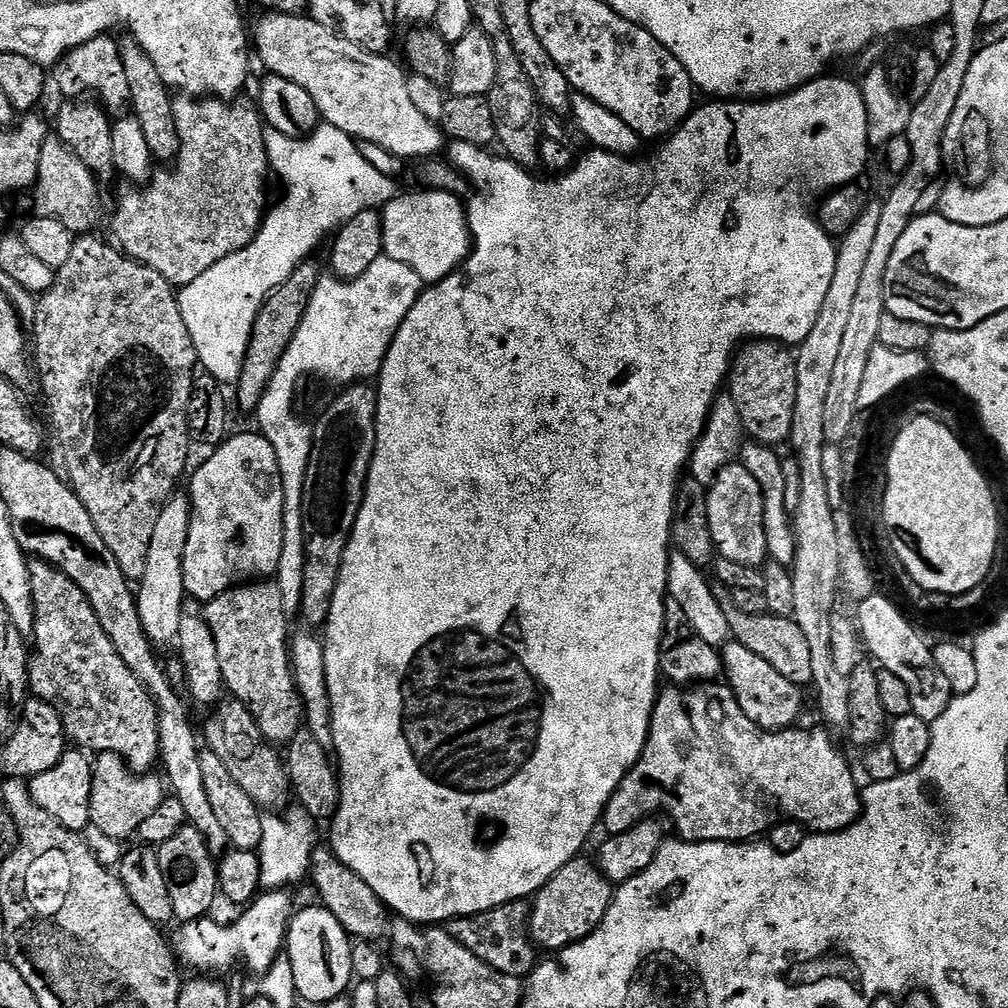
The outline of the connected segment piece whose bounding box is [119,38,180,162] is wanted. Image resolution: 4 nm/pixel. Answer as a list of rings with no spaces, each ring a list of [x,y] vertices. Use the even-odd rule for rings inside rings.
[[[131,38],[119,41],[122,67],[126,70],[126,83],[130,85],[130,112],[138,118],[138,126],[142,126],[142,134],[146,134],[146,146],[150,146],[153,157],[157,161],[175,161],[180,155],[180,139],[176,134],[176,123],[172,110],[173,93],[162,82],[162,74],[150,62],[146,50],[140,43]]]

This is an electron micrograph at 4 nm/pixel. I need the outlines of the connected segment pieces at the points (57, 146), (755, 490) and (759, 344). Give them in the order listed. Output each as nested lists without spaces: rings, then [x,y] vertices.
[[[50,134],[42,146],[38,162],[36,187],[31,189],[35,215],[42,218],[54,218],[62,222],[73,234],[88,234],[100,220],[100,189],[96,176],[80,161],[60,140],[56,134]]]
[[[733,462],[722,466],[718,470],[718,478],[707,488],[708,513],[710,514],[710,534],[716,543],[716,551],[719,559],[738,562],[738,566],[750,566],[760,568],[768,560],[766,550],[766,530],[762,522],[762,488],[754,479],[754,474],[746,470],[746,466],[739,462]]]
[[[749,340],[735,349],[726,377],[726,392],[738,405],[738,414],[742,414],[742,426],[745,433],[755,443],[777,446],[789,439],[794,426],[794,398],[798,394],[798,374],[796,357],[791,347],[778,344],[774,340]]]

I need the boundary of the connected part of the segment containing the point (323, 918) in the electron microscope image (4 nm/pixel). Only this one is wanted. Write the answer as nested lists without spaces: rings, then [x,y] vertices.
[[[323,906],[315,907],[306,908],[293,918],[288,930],[286,955],[294,970],[297,995],[303,1001],[324,1006],[334,998],[345,995],[346,988],[353,983],[353,963],[350,959],[353,943],[334,914]]]

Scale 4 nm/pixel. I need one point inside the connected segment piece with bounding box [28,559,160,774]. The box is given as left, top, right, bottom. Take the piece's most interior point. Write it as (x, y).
(74, 666)

